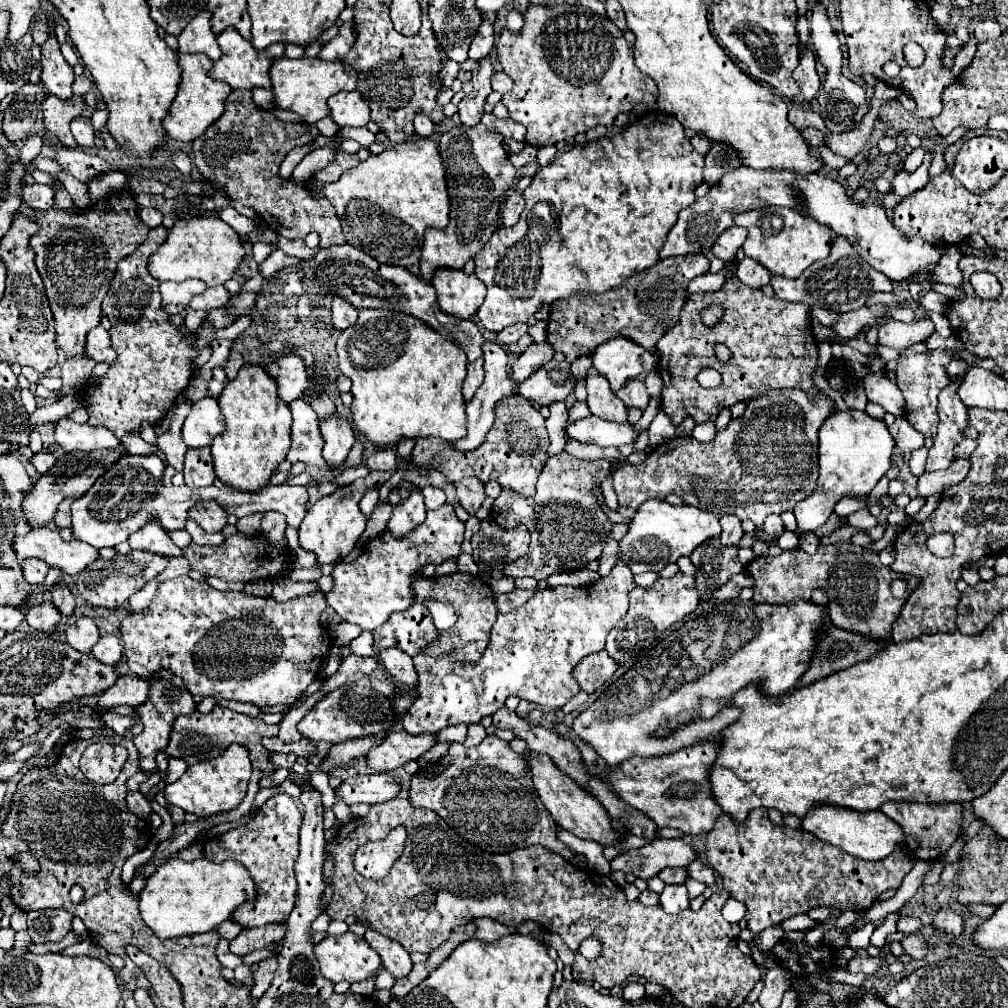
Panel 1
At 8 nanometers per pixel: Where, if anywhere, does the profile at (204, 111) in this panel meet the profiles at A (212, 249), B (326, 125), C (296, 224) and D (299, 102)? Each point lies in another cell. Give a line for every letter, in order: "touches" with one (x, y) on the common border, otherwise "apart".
A: apart
B: apart
C: touches (214, 120)
D: apart

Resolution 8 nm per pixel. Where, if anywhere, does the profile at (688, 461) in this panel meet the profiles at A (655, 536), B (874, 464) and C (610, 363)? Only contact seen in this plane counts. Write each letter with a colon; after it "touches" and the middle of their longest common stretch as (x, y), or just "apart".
A: touches (701, 508)
B: touches (818, 461)
C: apart

